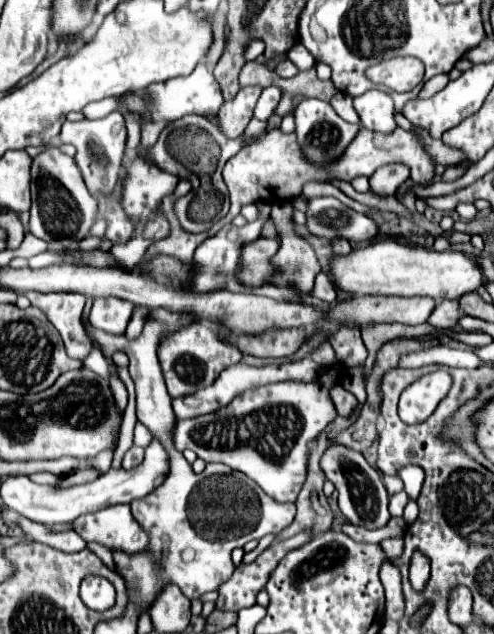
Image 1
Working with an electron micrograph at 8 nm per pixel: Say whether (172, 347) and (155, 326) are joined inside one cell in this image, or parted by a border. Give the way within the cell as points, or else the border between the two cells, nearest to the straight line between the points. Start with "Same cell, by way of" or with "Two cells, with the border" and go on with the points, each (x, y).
Two cells, with the border (166, 386), (157, 350), (160, 349), (161, 342), (166, 337), (170, 337), (178, 333), (179, 330), (192, 326), (193, 322), (197, 322), (198, 319)

